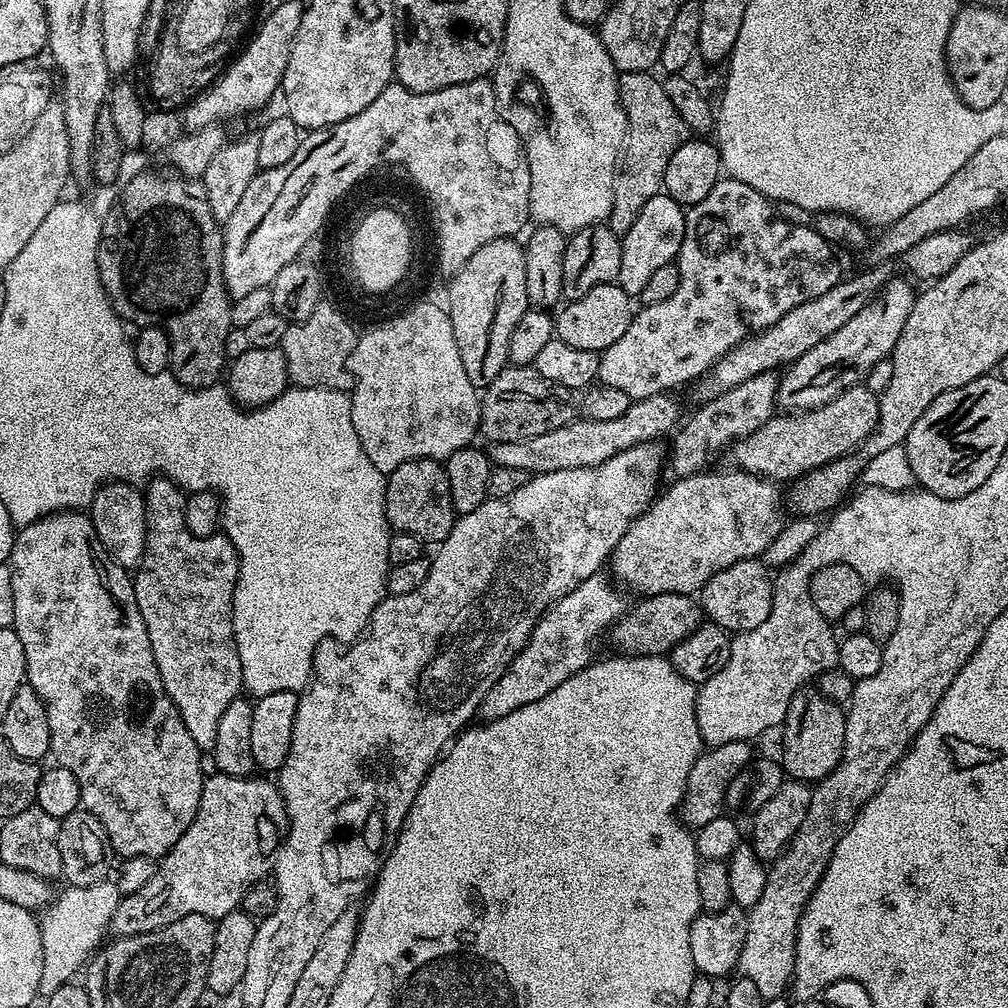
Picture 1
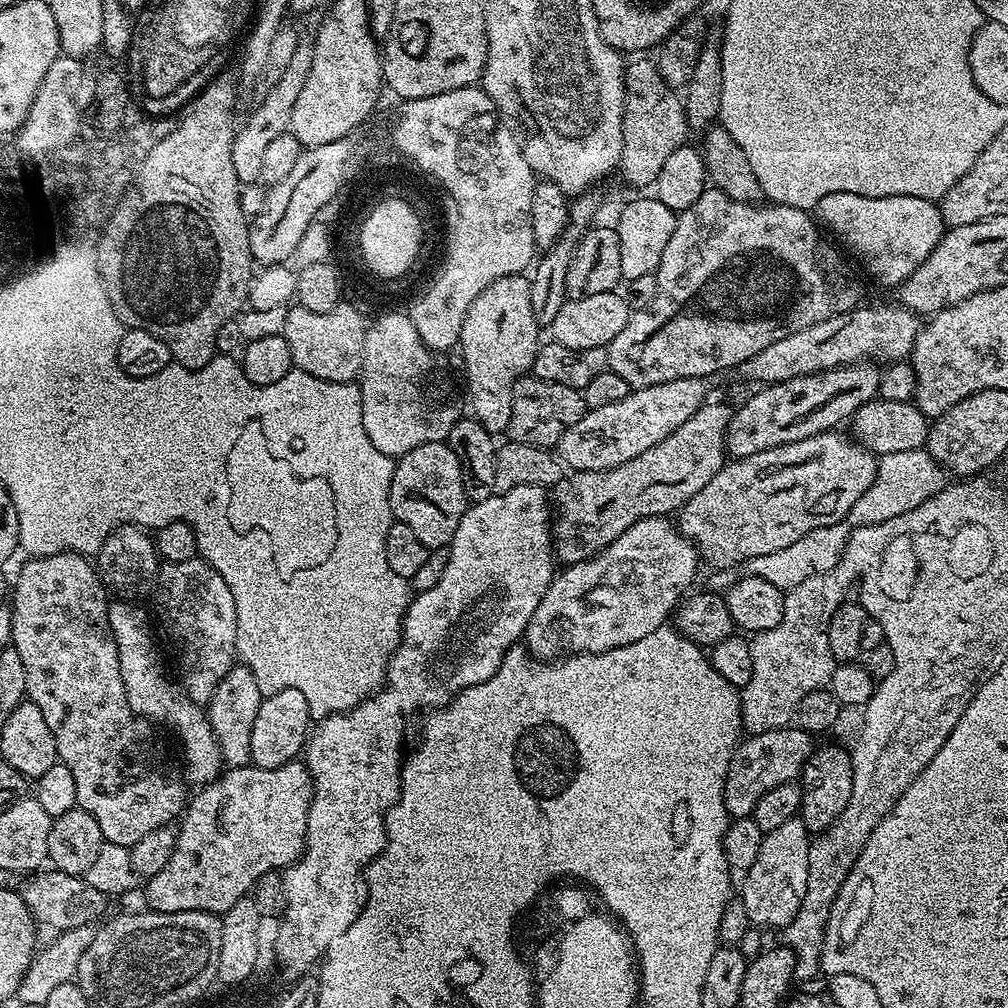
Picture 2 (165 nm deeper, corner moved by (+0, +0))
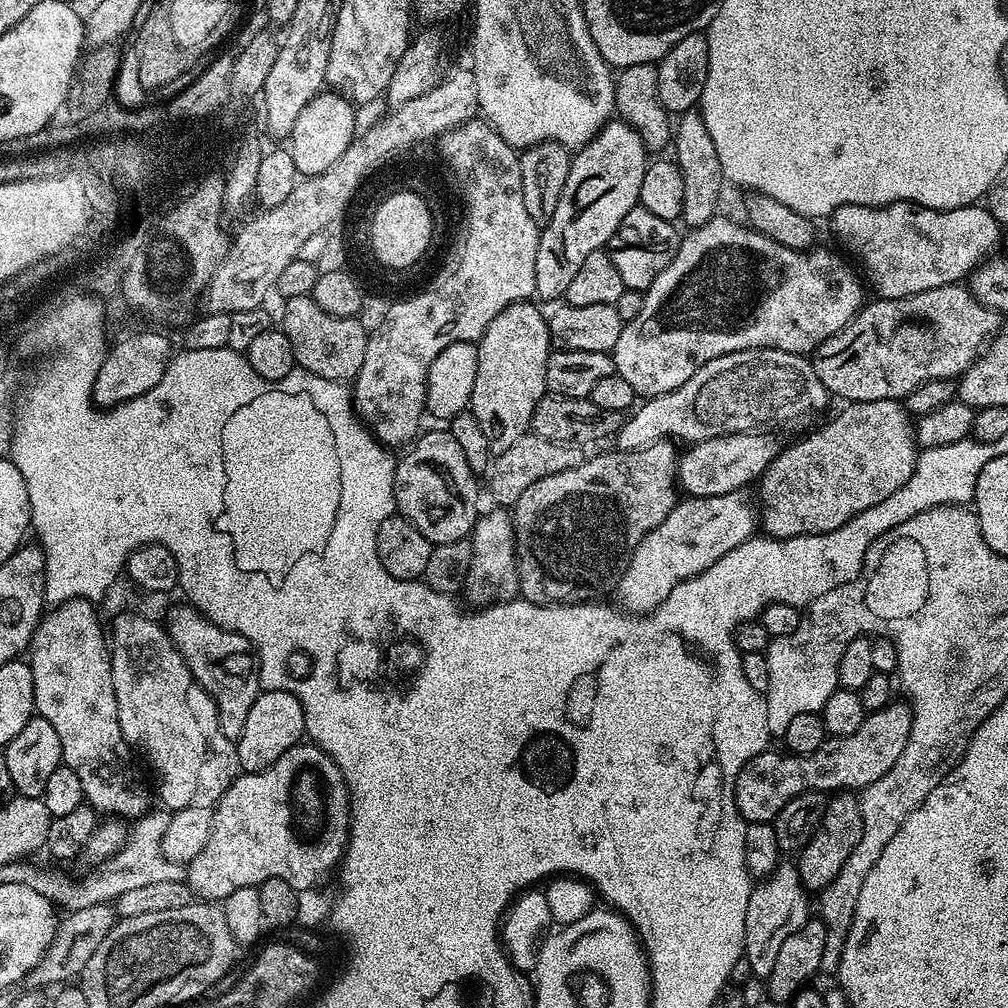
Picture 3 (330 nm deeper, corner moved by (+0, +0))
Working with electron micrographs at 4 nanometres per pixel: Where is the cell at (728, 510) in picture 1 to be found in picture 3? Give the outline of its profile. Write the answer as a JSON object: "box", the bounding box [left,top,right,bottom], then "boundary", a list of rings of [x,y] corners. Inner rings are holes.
{"box":[758,401,917,540],"boundary":[[[901,401],[849,403],[833,420],[814,429],[805,440],[800,440],[789,448],[781,447],[779,456],[770,461],[758,481],[758,488],[764,491],[763,531],[769,536],[785,540],[838,530],[862,510],[882,502],[882,498],[890,498],[890,494],[894,494],[898,486],[909,480],[916,468],[917,455],[914,420]]]}

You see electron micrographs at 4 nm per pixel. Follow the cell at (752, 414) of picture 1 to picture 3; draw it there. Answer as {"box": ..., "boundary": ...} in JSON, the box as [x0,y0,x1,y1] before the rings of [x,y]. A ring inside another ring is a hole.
{"box":[510,440,676,604],"boundary":[[[659,440],[632,452],[613,450],[601,456],[589,455],[582,466],[562,470],[562,474],[550,474],[550,478],[542,478],[524,491],[510,512],[516,531],[519,595],[531,604],[582,604],[607,597],[604,595],[611,588],[613,591],[624,577],[638,542],[676,506],[676,448],[671,440]]]}

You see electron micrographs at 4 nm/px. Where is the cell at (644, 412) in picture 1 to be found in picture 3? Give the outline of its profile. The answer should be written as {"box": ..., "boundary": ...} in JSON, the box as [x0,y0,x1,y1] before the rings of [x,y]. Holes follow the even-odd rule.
{"box":[811,283,1002,402],"boundary":[[[963,283],[938,286],[901,300],[876,298],[873,301],[873,304],[872,301],[865,303],[841,332],[818,345],[811,357],[822,386],[826,386],[833,397],[841,396],[844,402],[903,401],[904,397],[922,386],[922,382],[959,378],[1002,327],[1001,313],[978,302],[975,294]]]}

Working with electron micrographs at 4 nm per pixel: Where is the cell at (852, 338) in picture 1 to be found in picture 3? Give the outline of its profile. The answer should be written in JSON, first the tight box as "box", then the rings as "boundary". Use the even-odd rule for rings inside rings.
{"box":[676,430,781,497],"boundary":[[[764,430],[735,432],[729,436],[706,438],[691,445],[688,453],[679,457],[676,465],[676,479],[689,497],[726,495],[747,489],[747,484],[755,485],[764,475],[768,464],[779,456],[781,445],[776,444],[775,435]]]}

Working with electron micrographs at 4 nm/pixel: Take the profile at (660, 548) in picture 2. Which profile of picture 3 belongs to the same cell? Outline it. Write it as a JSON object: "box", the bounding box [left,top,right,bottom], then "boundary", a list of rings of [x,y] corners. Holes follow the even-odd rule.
{"box":[618,491,758,614],"boundary":[[[739,491],[726,495],[688,496],[677,501],[674,510],[638,542],[618,585],[619,603],[633,614],[652,612],[669,597],[678,582],[704,572],[722,555],[751,539],[758,526],[758,514],[744,495]]]}

